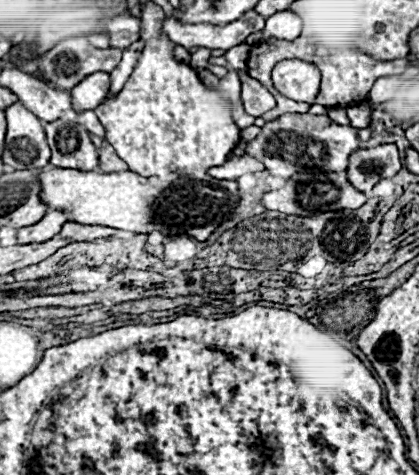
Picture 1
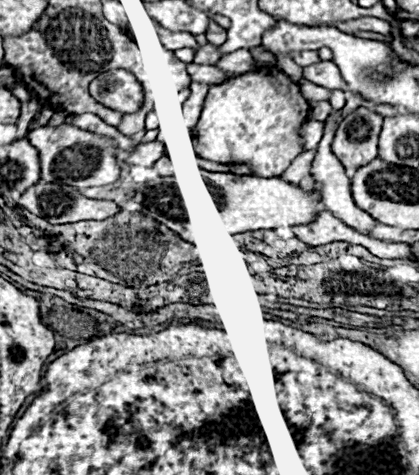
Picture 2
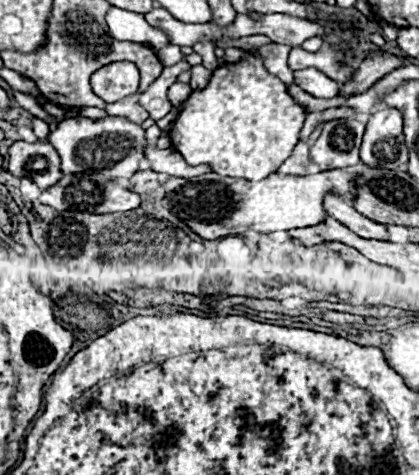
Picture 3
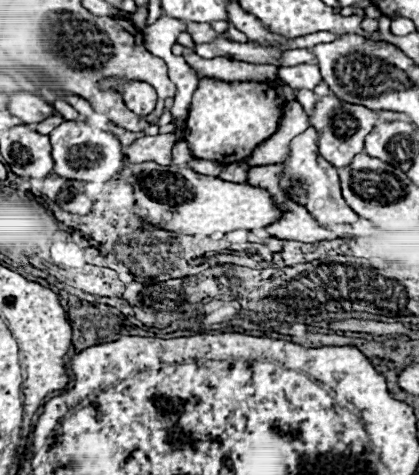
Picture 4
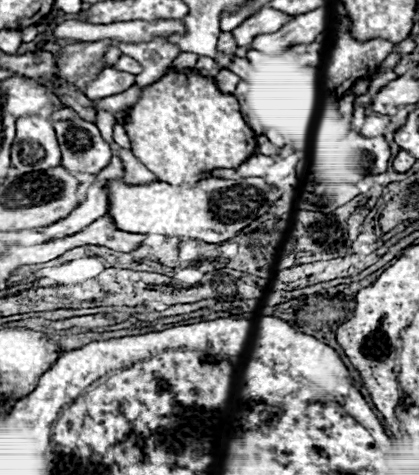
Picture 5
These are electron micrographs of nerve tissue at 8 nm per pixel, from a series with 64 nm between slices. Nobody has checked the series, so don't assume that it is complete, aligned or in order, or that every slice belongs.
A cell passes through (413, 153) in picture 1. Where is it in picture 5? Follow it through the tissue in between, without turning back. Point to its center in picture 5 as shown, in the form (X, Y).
(401, 164)

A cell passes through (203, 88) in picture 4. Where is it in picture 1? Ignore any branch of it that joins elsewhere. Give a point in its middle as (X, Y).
(164, 121)

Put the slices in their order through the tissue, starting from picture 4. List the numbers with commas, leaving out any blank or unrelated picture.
4, 2, 5, 3, 1

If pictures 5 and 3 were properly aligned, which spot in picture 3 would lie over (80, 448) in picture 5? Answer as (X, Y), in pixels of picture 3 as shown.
(361, 446)

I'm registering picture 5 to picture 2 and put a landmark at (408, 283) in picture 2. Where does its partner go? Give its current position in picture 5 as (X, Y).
(21, 286)

